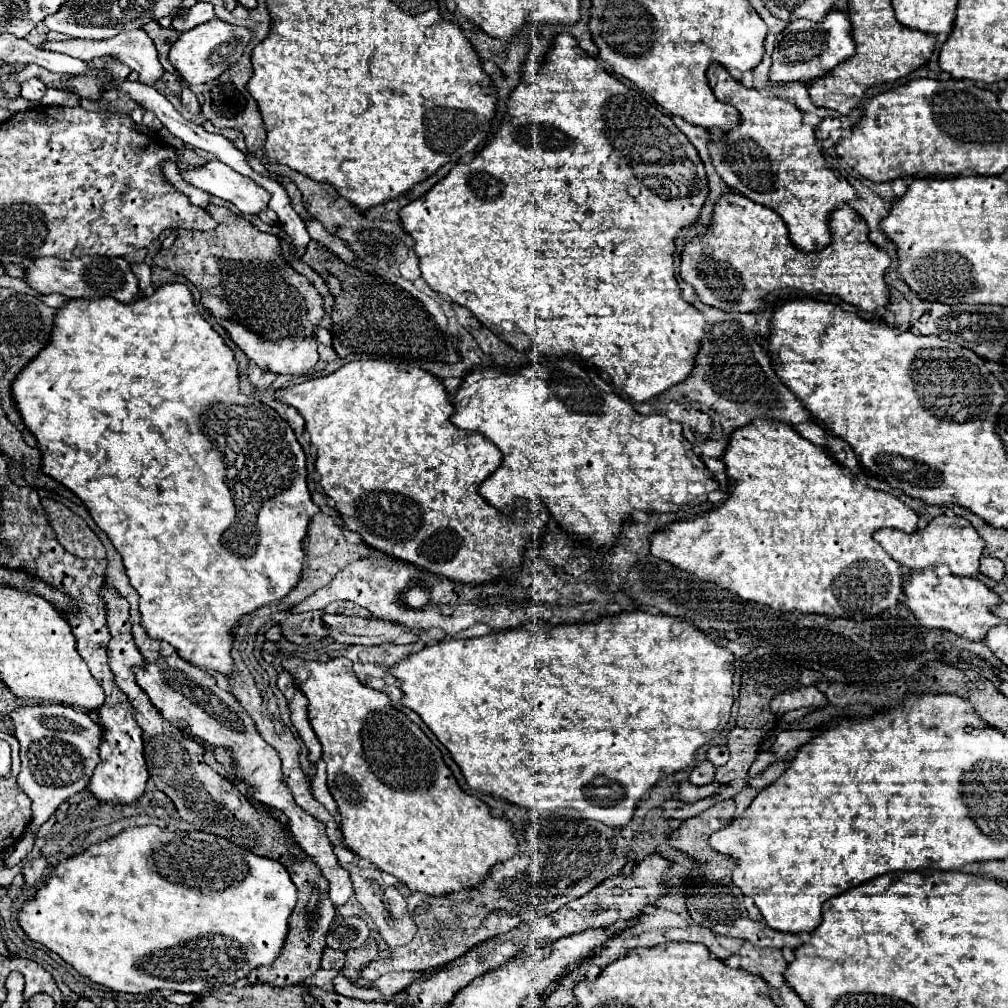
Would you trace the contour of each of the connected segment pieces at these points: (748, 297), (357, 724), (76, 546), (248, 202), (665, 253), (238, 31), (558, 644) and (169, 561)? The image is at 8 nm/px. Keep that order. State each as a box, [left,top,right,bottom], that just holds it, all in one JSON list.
[[681,193,891,313],[281,657,519,895],[41,497,105,559],[179,159,269,215],[399,33,707,403],[167,19,251,87],[387,609,735,827],[11,283,319,677]]

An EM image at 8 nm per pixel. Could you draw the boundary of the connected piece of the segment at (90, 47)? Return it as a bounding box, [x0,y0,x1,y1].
[39,29,163,89]

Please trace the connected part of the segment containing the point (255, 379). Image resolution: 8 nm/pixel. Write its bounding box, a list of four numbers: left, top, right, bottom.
[247,363,277,389]

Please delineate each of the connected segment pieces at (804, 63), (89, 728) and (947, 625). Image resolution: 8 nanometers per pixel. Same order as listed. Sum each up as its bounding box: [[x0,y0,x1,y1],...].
[[769,11,855,83],[5,705,99,867],[903,565,999,641]]

